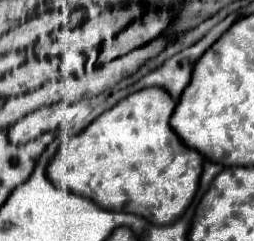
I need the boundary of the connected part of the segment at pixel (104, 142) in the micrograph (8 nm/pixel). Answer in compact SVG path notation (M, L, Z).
M148 87L136 91L122 101L118 101L112 109L98 115L84 131L64 141L58 147L58 153L50 159L46 167L48 179L70 193L82 195L98 203L98 207L108 211L126 211L144 217L152 225L170 225L174 223L186 207L192 203L198 179L202 173L202 155L194 153L194 149L186 147L178 135L170 129L170 115L176 107L176 101L158 87Z

